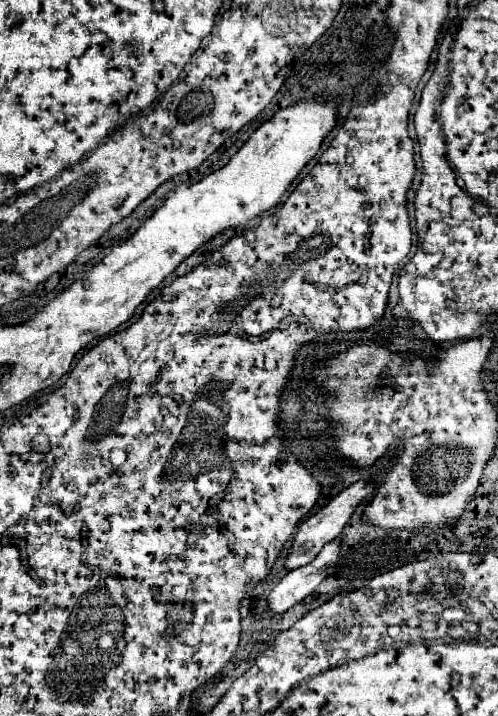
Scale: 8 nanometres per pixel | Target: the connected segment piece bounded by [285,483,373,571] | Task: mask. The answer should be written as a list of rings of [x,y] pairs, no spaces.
[[[355,483],[355,485],[347,487],[345,491],[341,491],[339,495],[335,495],[325,507],[321,507],[321,509],[315,511],[313,515],[309,515],[309,517],[299,525],[299,531],[295,533],[295,539],[293,539],[293,543],[291,543],[291,551],[289,551],[287,559],[285,559],[285,569],[287,569],[287,571],[293,571],[293,569],[297,569],[297,567],[303,567],[305,563],[311,563],[311,561],[317,557],[317,553],[323,549],[323,545],[327,545],[329,541],[333,541],[333,539],[341,533],[341,529],[347,525],[349,517],[353,515],[355,507],[357,507],[371,491],[373,491],[373,485]]]

